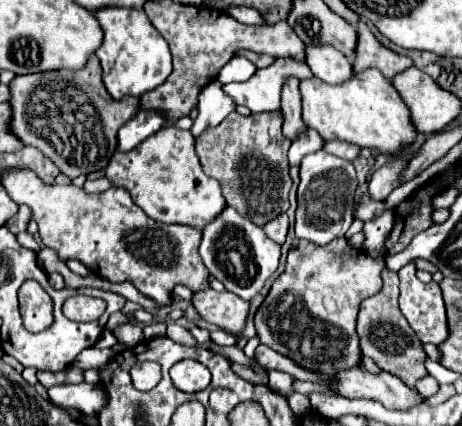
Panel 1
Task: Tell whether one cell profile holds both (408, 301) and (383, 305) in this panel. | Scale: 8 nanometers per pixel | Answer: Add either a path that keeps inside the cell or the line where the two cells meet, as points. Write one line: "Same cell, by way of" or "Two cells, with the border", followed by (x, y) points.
Two cells, with the border (398, 272), (398, 280), (400, 282), (398, 306), (407, 318), (412, 330), (419, 336), (420, 342), (424, 344)

